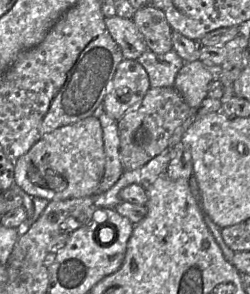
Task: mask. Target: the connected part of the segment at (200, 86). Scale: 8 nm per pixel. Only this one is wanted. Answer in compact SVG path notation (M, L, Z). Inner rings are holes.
M199 59L185 62L175 78L174 89L193 110L197 110L216 75L218 68L210 68Z

